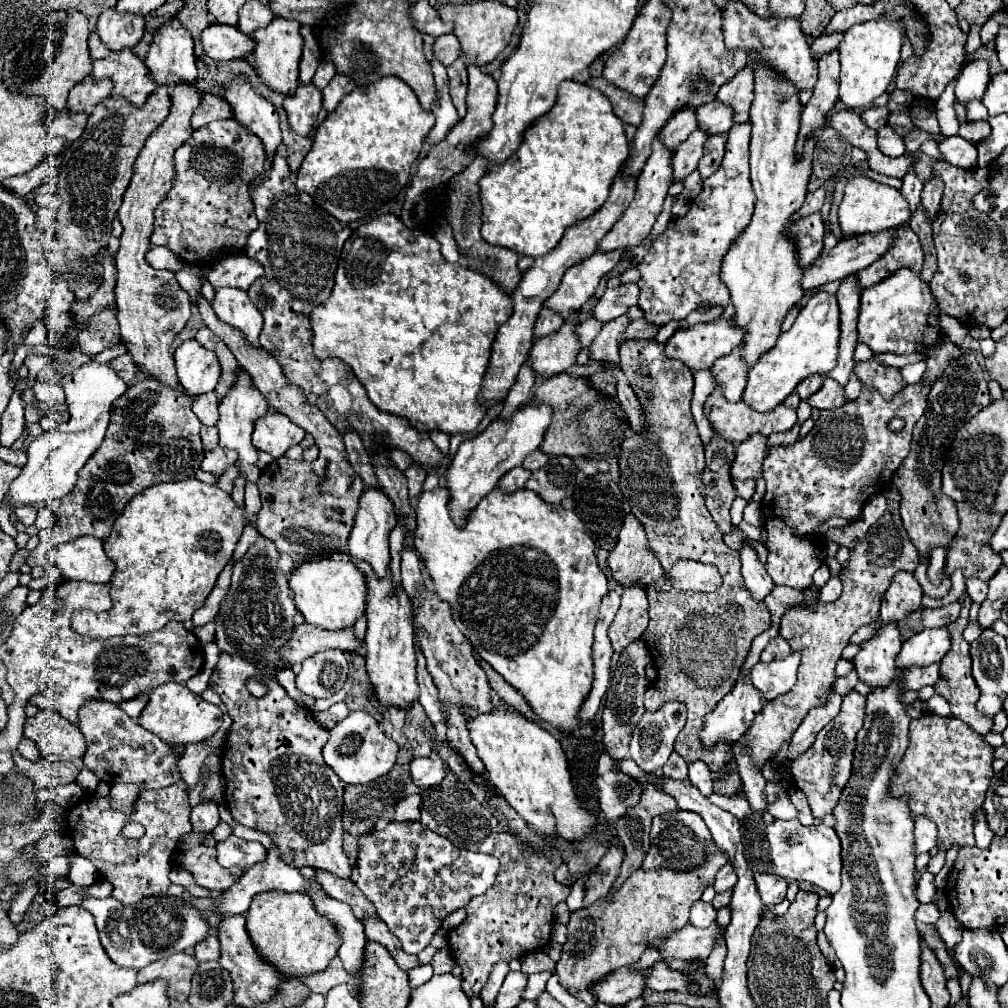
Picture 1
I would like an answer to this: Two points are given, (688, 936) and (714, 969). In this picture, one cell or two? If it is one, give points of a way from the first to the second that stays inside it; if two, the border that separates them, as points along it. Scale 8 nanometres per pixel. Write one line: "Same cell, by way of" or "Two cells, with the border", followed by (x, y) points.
Two cells, with the border (704, 960), (707, 960), (707, 957), (709, 957), (711, 951), (713, 951), (713, 949), (716, 947), (716, 944), (718, 944), (719, 939), (723, 939)

